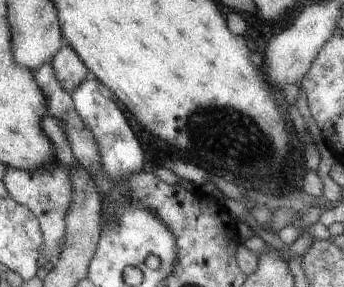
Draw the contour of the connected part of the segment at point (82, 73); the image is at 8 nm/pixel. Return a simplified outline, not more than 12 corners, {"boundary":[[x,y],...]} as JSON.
{"boundary":[[65,36],[53,62],[70,93],[92,75],[80,52]]}

